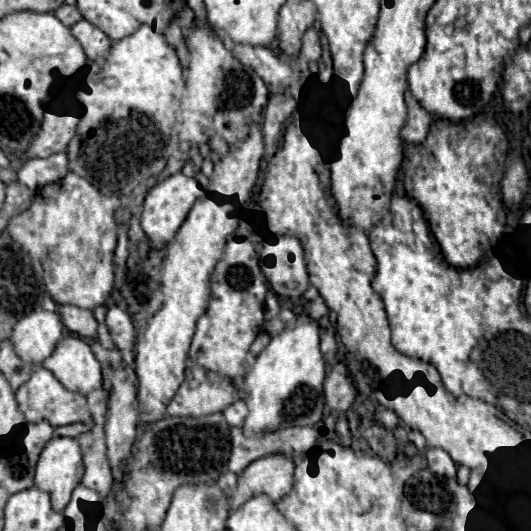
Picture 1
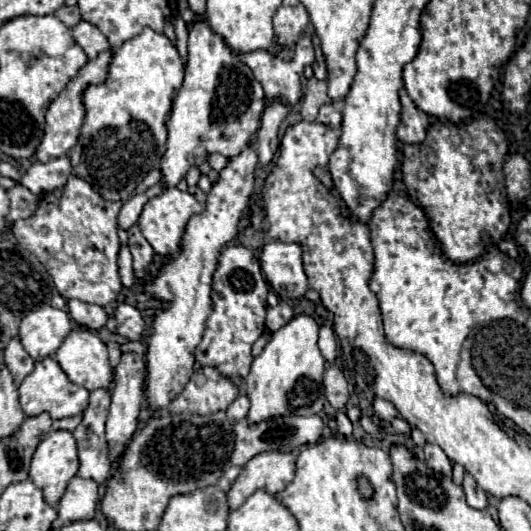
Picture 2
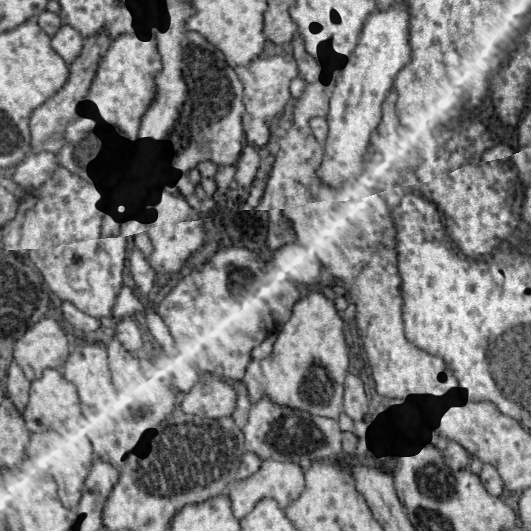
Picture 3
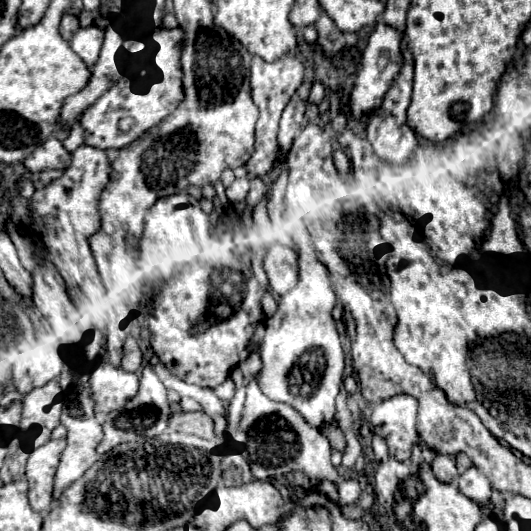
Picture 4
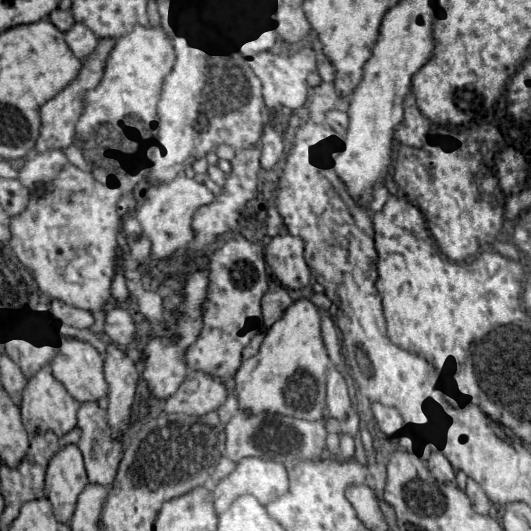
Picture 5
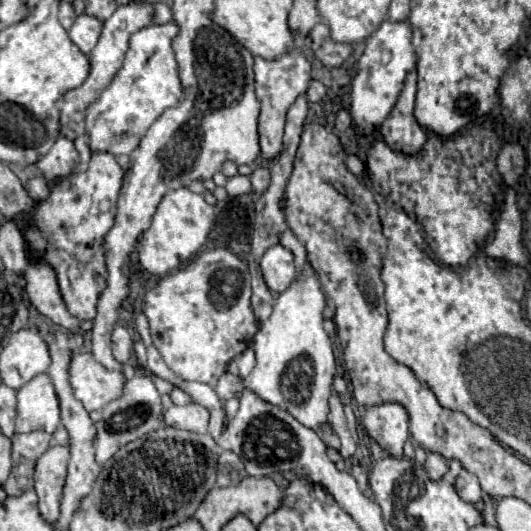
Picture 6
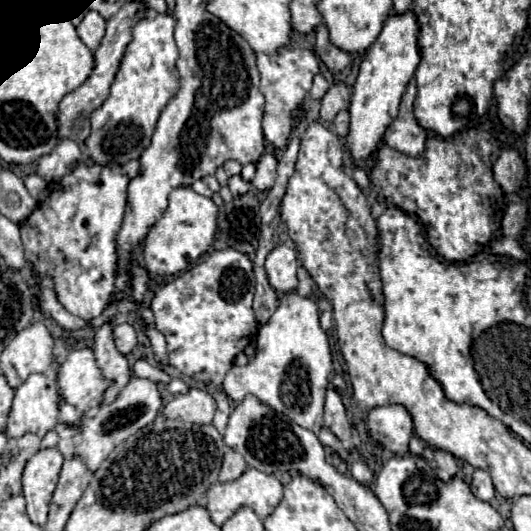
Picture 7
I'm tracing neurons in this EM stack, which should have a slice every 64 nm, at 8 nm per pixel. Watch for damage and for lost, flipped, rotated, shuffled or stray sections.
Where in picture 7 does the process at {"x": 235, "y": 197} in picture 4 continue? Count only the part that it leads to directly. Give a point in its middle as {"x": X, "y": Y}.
{"x": 238, "y": 186}

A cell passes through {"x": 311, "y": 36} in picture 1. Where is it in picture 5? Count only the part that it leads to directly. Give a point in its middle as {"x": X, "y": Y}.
{"x": 284, "y": 79}

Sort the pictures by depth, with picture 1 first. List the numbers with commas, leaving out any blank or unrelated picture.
1, 2, 5, 3, 7, 6, 4

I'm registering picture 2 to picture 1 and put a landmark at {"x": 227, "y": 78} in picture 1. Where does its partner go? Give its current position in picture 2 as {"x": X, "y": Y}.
{"x": 227, "y": 83}

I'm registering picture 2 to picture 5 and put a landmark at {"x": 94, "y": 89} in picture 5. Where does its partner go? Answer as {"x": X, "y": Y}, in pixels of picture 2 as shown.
{"x": 100, "y": 90}

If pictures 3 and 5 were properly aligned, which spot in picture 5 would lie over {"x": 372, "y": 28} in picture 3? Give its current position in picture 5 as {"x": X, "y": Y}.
{"x": 391, "y": 28}

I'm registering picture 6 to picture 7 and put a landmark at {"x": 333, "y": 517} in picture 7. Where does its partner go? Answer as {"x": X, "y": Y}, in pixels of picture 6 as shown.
{"x": 333, "y": 511}

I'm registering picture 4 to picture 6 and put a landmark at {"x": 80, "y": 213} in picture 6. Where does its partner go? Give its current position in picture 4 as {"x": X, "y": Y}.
{"x": 67, "y": 210}

